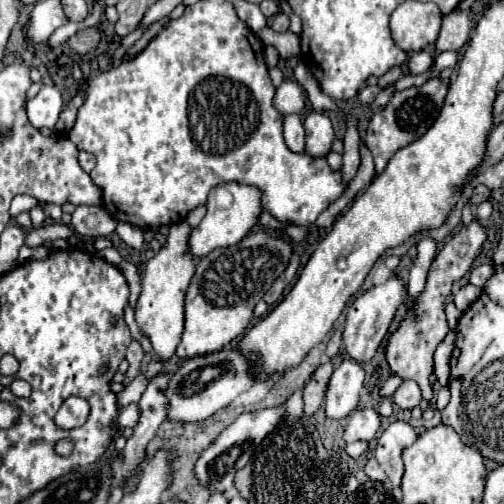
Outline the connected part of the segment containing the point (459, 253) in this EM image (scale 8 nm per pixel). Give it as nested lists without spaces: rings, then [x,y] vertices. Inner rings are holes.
[[[473,221],[471,225],[465,225],[453,239],[449,239],[445,243],[445,247],[437,253],[437,257],[431,263],[427,285],[425,285],[423,293],[415,299],[413,309],[407,313],[407,317],[401,321],[397,331],[391,333],[391,337],[387,341],[385,357],[387,357],[391,375],[399,375],[403,379],[417,381],[421,387],[423,399],[427,399],[427,401],[433,399],[433,389],[429,385],[429,375],[433,373],[433,353],[435,353],[435,347],[449,333],[449,327],[445,321],[445,311],[443,311],[445,299],[451,293],[451,285],[471,269],[471,263],[477,257],[485,239],[487,239],[485,229],[477,221]]]

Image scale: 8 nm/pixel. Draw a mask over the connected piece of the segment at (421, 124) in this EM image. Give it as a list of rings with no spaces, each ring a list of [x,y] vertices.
[[[429,79],[427,83],[423,83],[421,87],[409,87],[405,91],[395,93],[389,103],[385,105],[385,109],[377,115],[373,115],[373,119],[369,121],[367,133],[365,133],[365,143],[373,153],[375,159],[375,175],[381,175],[381,171],[385,169],[385,165],[389,163],[389,159],[401,149],[407,147],[409,143],[413,143],[415,139],[423,137],[425,131],[435,123],[435,119],[439,117],[439,111],[443,107],[445,101],[445,83],[439,79]]]

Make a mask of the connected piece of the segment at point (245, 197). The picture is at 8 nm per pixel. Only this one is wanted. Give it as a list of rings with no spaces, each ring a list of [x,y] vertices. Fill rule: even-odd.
[[[227,183],[213,189],[209,193],[205,219],[189,233],[189,255],[193,259],[201,259],[201,257],[207,257],[213,249],[223,249],[239,243],[257,223],[257,217],[261,215],[261,211],[263,209],[259,209],[259,193],[255,193],[255,189],[247,189],[247,185]]]

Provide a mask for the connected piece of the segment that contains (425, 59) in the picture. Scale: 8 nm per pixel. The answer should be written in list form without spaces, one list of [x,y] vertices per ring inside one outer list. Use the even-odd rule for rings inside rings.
[[[417,51],[413,55],[409,55],[407,59],[407,73],[413,73],[413,75],[419,75],[423,71],[427,71],[433,63],[433,57],[427,53],[427,51]]]

